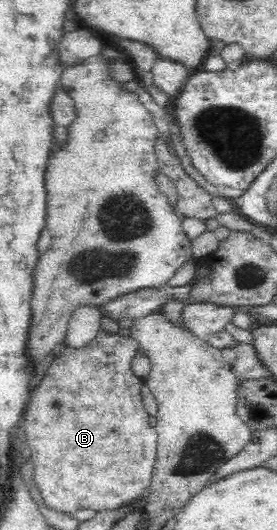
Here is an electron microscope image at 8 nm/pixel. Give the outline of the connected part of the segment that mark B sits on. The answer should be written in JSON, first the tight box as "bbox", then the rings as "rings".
{"bbox":[22,327,157,514],"rings":[[[100,327],[94,339],[82,347],[74,348],[74,346],[65,345],[64,349],[52,359],[50,367],[44,371],[42,379],[31,392],[25,420],[22,421],[22,429],[26,433],[32,465],[34,465],[34,483],[38,486],[48,509],[68,514],[74,514],[80,509],[90,509],[95,512],[118,509],[148,492],[157,459],[157,433],[155,427],[150,427],[150,417],[144,411],[144,403],[142,403],[142,387],[144,387],[145,380],[132,371],[132,359],[136,357],[138,348],[138,342],[132,336],[124,337],[118,332],[108,332]]]}

